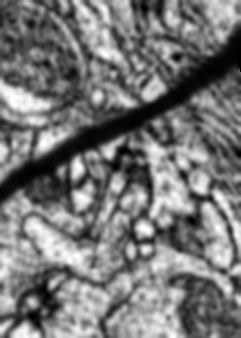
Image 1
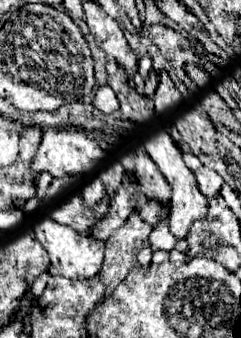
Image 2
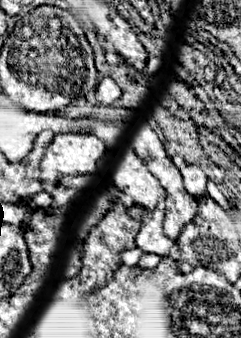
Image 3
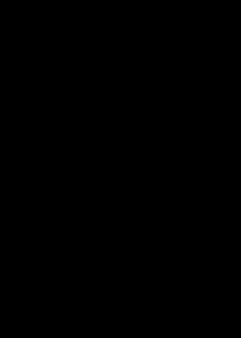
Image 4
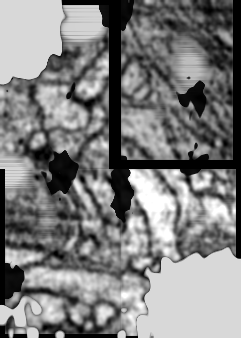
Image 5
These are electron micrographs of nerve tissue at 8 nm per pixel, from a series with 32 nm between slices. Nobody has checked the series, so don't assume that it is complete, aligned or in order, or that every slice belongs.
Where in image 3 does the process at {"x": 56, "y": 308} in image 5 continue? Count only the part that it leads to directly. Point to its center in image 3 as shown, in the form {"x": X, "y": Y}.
{"x": 68, "y": 155}

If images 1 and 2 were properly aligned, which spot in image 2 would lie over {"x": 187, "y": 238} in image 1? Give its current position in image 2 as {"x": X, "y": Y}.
{"x": 201, "y": 242}

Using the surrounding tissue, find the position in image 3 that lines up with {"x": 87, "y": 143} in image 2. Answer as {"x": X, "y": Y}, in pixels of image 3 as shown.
{"x": 99, "y": 138}

